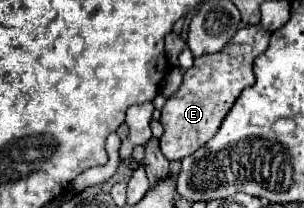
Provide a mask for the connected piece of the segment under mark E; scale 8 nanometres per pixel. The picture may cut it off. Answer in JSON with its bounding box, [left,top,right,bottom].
[160,26,272,162]

